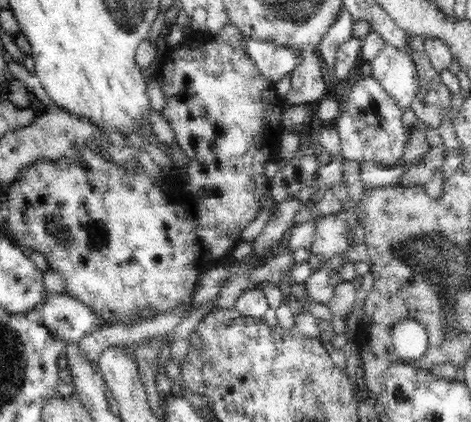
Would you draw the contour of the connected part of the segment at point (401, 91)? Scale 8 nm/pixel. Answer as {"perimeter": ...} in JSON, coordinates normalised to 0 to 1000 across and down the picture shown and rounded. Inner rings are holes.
{"perimeter":[[[817,104],[788,147],[788,178],[845,244],[854,265],[873,254],[890,211],[887,168],[875,130]]]}

